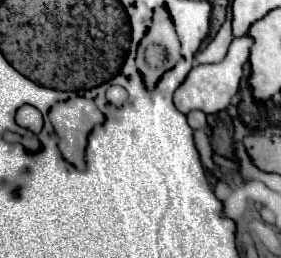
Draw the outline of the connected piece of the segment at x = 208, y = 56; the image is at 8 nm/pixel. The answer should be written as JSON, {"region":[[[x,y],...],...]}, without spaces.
{"region":[[[225,21],[221,25],[221,29],[217,31],[217,35],[209,41],[209,45],[195,55],[197,63],[219,63],[225,57],[231,39],[233,39],[233,35],[231,35],[231,21]]]}

